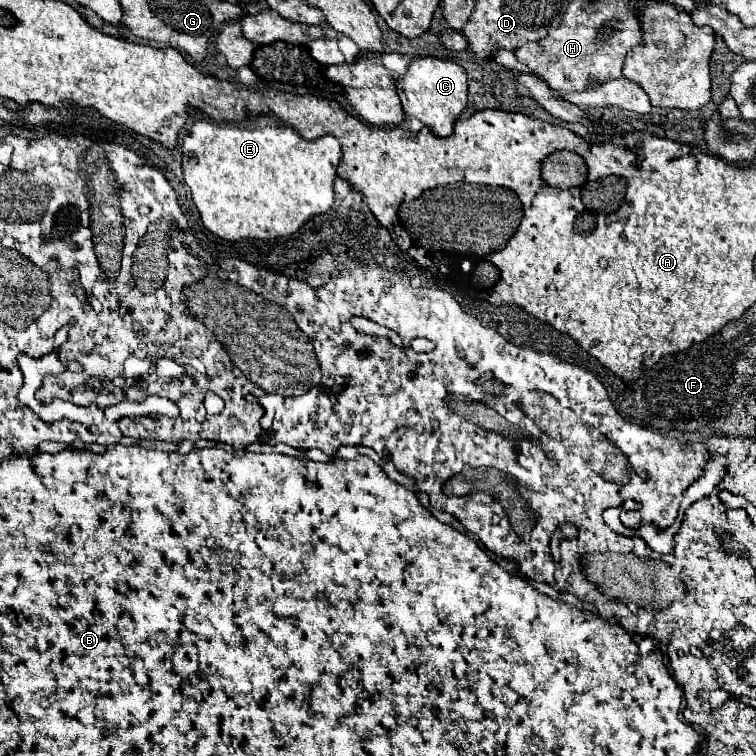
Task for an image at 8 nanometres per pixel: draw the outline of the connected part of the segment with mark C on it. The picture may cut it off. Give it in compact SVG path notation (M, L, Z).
M436 57L412 59L406 75L396 85L398 85L398 95L402 101L404 115L408 119L416 117L438 137L448 137L454 129L454 123L466 109L466 93L468 93L466 71L452 61L442 61Z

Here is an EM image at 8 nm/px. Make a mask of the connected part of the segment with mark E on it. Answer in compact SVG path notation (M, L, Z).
M200 117L194 121L194 125L188 125L184 129L184 137L182 137L182 173L184 173L184 181L186 185L190 187L192 191L192 201L200 213L200 219L204 223L204 227L220 237L220 239L226 239L226 241L242 241L242 239L260 239L260 241L270 241L270 239L278 239L278 237L290 237L294 235L308 219L316 217L316 215L322 215L326 211L332 209L332 203L334 203L334 179L336 179L336 167L340 165L342 161L342 149L340 149L340 143L326 135L326 137L320 137L318 141L306 141L306 139L300 139L298 133L294 129L290 129L288 125L268 125L268 127L262 127L262 129L248 129L248 127L242 127L242 125L230 125L230 123L222 123L218 125L216 121L210 121L208 117Z

